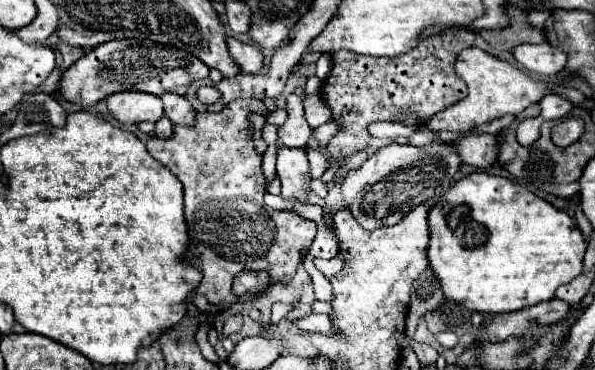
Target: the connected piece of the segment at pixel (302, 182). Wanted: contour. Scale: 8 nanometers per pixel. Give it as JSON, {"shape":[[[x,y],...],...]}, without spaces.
{"shape":[[[277,147],[277,177],[281,179],[281,197],[295,197],[301,203],[307,203],[301,197],[311,181],[305,149]]]}

